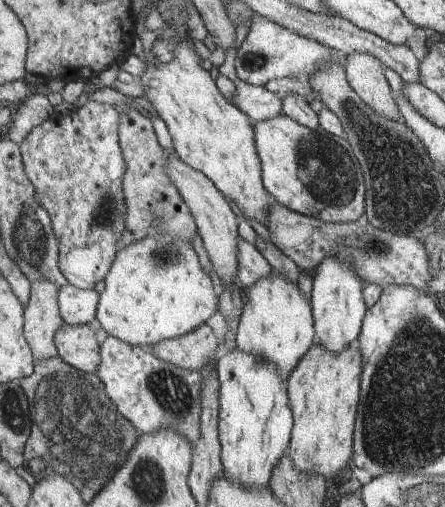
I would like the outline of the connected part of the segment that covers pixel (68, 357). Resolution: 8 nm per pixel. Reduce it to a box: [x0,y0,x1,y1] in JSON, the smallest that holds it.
[55,324,101,374]

